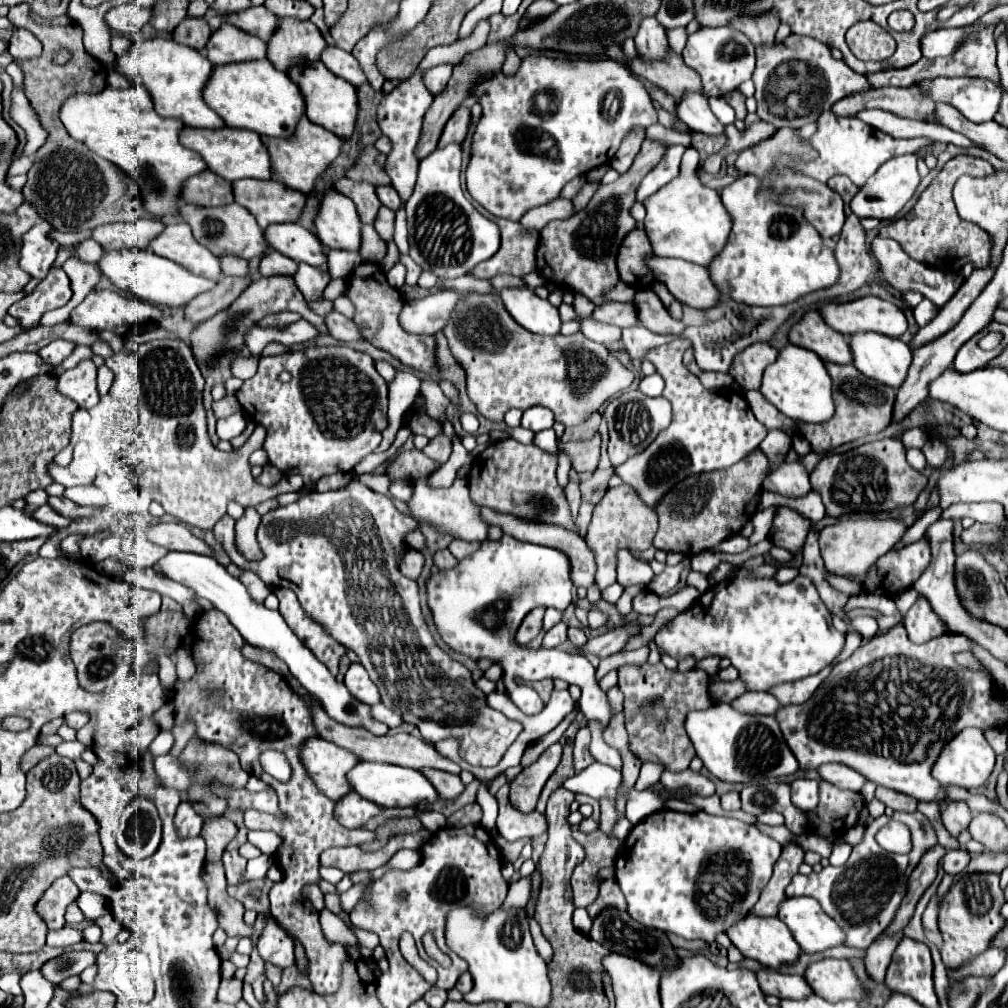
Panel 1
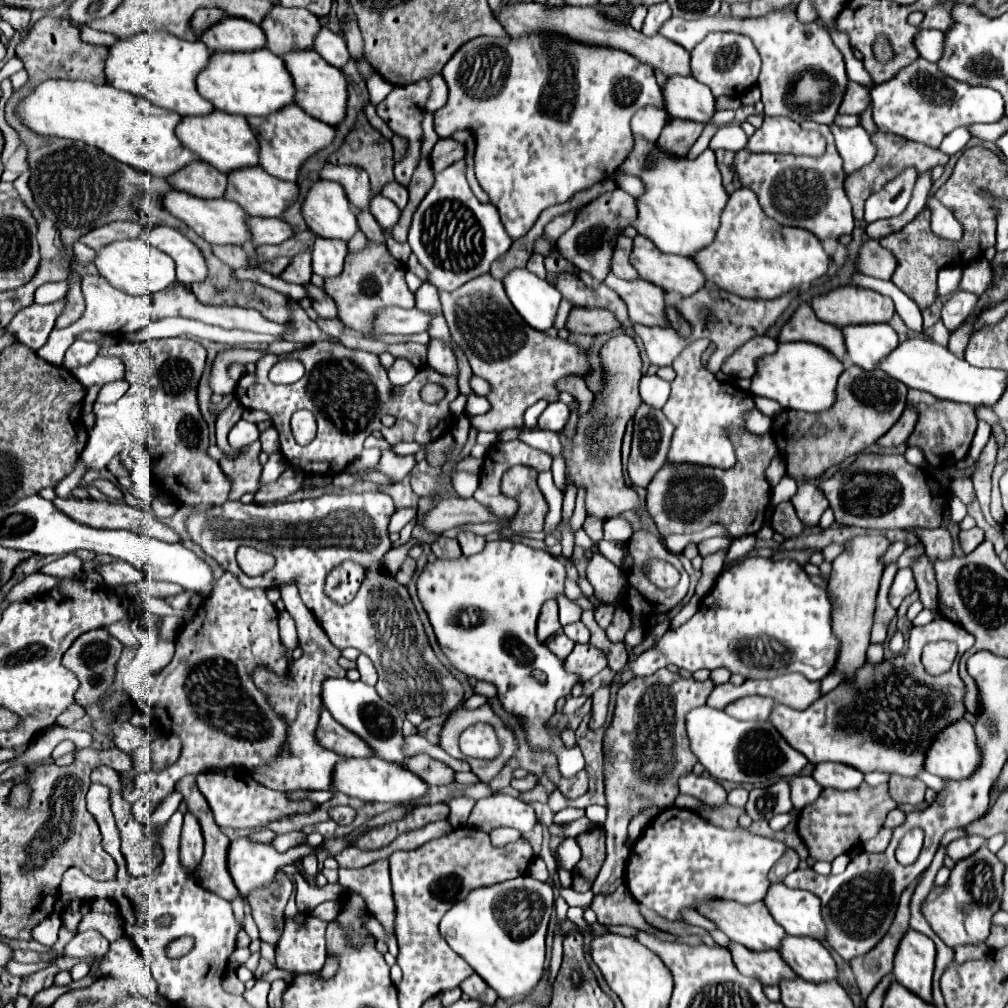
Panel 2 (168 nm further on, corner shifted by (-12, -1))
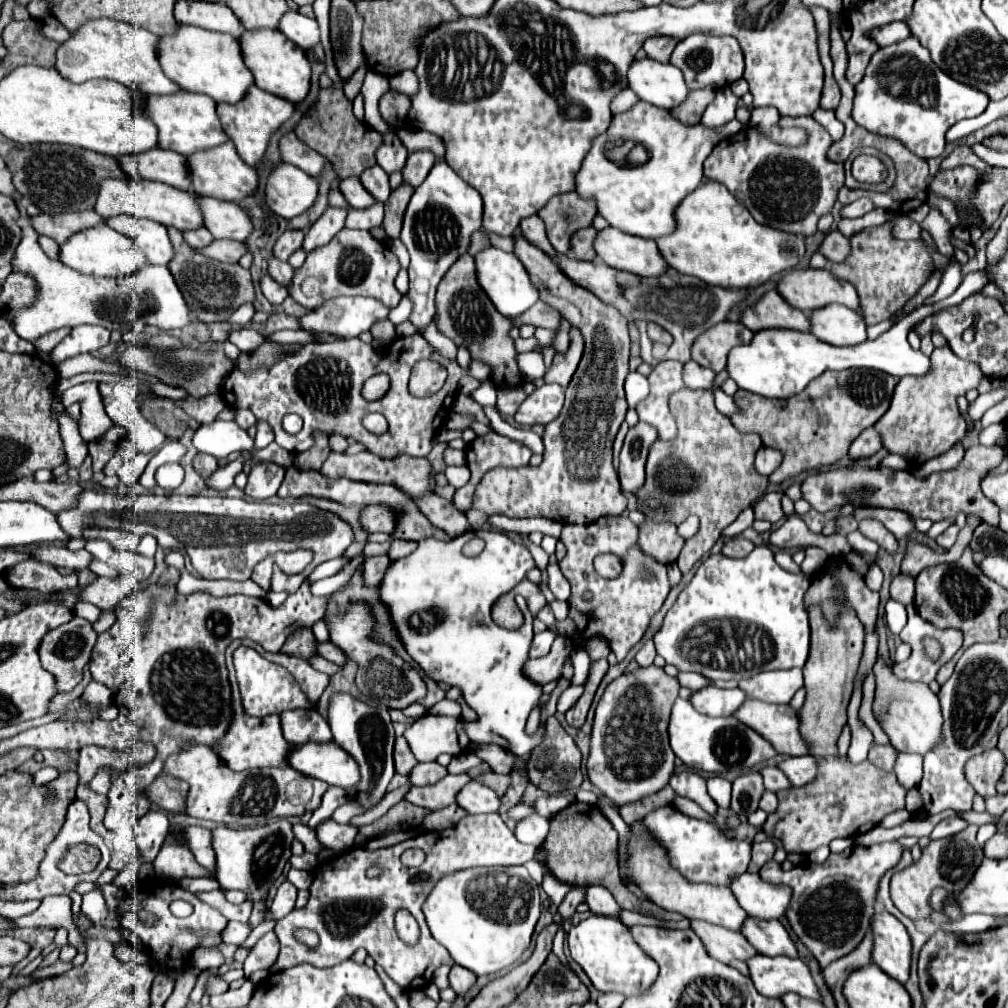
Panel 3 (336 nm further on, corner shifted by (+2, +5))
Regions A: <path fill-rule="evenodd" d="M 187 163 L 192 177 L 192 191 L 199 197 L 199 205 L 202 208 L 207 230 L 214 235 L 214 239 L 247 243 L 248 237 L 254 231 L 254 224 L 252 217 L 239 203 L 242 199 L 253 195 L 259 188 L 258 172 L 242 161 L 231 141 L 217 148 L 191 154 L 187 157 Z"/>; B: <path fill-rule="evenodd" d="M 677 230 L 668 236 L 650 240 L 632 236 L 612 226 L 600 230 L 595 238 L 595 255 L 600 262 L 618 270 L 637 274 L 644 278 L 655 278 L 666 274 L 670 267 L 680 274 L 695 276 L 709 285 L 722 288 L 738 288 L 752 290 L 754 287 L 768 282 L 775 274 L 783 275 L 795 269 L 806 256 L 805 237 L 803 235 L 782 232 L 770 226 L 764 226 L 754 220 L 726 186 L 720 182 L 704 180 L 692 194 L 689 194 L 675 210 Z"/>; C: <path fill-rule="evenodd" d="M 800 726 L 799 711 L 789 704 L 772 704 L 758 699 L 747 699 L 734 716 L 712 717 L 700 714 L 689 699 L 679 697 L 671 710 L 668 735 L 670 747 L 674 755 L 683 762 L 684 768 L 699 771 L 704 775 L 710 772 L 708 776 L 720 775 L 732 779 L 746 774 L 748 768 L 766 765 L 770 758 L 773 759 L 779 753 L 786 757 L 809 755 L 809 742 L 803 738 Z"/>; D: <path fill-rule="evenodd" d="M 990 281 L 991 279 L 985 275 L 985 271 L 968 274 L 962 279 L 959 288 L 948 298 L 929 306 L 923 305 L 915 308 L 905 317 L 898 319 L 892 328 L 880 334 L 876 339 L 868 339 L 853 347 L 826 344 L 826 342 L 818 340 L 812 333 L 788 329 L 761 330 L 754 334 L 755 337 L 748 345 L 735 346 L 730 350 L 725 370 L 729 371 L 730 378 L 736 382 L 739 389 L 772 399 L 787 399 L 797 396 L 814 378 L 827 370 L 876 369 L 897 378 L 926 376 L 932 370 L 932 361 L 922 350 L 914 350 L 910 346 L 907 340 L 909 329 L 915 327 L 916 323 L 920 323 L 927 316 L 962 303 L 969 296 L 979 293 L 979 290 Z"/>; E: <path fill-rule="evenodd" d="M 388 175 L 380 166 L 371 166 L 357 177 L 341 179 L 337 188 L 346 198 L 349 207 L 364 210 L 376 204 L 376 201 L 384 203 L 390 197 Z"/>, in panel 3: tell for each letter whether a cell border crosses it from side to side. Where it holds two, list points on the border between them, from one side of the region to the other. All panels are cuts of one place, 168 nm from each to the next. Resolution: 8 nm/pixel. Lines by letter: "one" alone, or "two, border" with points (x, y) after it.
A: two, border (199, 197), (215, 197), (238, 203)
B: two, border (655, 240), (659, 252), (670, 266)
C: two, border (734, 716), (757, 731), (778, 753)
D: one
E: two, border (358, 176), (363, 187), (375, 201)

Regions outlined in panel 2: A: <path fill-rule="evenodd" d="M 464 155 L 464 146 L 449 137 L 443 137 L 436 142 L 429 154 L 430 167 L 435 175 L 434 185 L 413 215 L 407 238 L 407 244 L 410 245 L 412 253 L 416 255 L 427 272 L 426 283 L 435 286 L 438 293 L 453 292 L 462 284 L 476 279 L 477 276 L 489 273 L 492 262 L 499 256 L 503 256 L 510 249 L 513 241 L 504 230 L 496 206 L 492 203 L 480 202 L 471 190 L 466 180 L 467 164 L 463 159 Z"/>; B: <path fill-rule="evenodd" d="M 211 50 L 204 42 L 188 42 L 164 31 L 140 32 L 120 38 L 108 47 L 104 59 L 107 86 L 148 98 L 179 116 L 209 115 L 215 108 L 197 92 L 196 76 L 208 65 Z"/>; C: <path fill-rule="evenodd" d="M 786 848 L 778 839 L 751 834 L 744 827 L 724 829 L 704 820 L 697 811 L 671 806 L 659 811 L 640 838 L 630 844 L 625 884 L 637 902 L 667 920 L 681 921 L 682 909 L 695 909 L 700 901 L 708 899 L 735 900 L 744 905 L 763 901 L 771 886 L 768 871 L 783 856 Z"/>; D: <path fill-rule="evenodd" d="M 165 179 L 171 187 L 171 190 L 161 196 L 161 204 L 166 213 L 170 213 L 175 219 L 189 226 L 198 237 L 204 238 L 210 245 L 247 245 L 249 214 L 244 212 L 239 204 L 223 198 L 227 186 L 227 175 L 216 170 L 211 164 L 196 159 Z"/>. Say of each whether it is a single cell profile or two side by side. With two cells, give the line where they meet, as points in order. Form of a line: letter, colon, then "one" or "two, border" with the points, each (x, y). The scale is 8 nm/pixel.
A: two, border (463, 159), (448, 165), (434, 174)
B: one
C: one
D: two, border (171, 189), (176, 188), (198, 197), (222, 198)

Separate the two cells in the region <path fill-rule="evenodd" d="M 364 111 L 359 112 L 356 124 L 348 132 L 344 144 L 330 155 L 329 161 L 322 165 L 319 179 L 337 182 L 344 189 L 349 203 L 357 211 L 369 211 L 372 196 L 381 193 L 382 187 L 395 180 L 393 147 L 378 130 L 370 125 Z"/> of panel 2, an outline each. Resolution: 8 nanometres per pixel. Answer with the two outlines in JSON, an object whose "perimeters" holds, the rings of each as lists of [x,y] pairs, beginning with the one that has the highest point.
{"perimeters":[[[[364,111],[359,112],[356,124],[348,132],[344,144],[330,155],[329,162],[333,164],[347,164],[362,168],[370,179],[370,188],[373,195],[381,193],[382,187],[395,180],[393,147],[391,141],[387,140],[378,130],[370,125]]],[[[325,162],[319,171],[319,179],[337,182],[344,189],[349,203],[357,211],[369,211],[373,192],[368,174],[358,166]]]]}

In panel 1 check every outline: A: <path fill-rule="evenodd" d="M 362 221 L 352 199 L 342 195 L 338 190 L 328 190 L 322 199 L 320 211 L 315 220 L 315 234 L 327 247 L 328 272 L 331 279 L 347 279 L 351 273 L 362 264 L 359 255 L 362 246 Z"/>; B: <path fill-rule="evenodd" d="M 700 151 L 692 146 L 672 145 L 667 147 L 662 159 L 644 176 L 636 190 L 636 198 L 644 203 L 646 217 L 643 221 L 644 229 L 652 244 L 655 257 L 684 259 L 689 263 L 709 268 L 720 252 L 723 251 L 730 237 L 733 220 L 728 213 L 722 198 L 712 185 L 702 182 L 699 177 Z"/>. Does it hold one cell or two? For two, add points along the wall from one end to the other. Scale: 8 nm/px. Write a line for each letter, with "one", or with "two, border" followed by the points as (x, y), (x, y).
A: two, border (327, 250), (342, 249), (358, 253)
B: two, border (685, 148), (680, 159), (677, 175), (642, 201)

